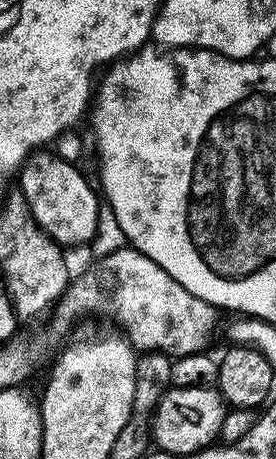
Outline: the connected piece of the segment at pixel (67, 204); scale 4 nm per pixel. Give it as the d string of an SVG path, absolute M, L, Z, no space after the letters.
M36 151L23 162L17 177L18 188L27 200L36 223L61 247L83 245L93 240L99 229L101 197L96 190L96 194L91 190L90 183L83 178L79 167L56 156L54 152Z

